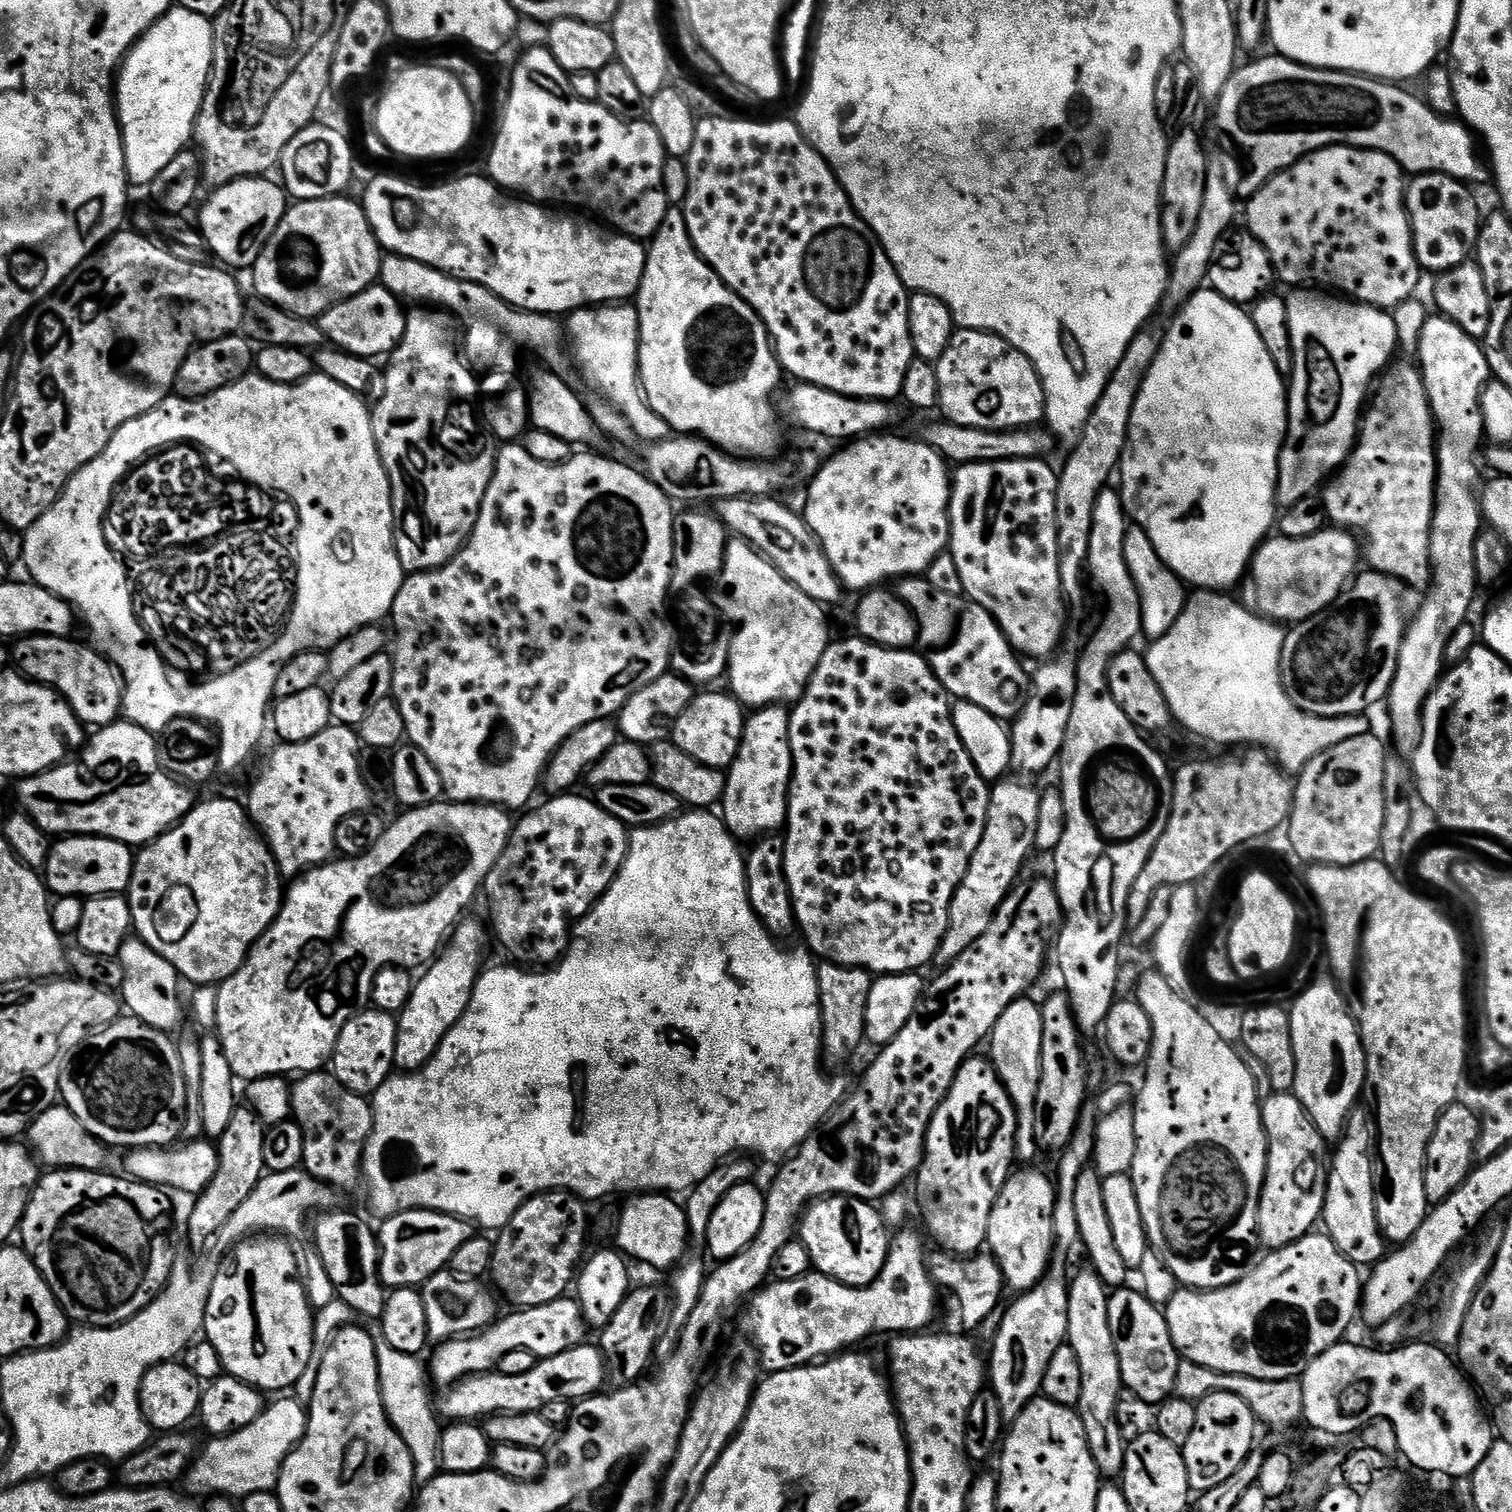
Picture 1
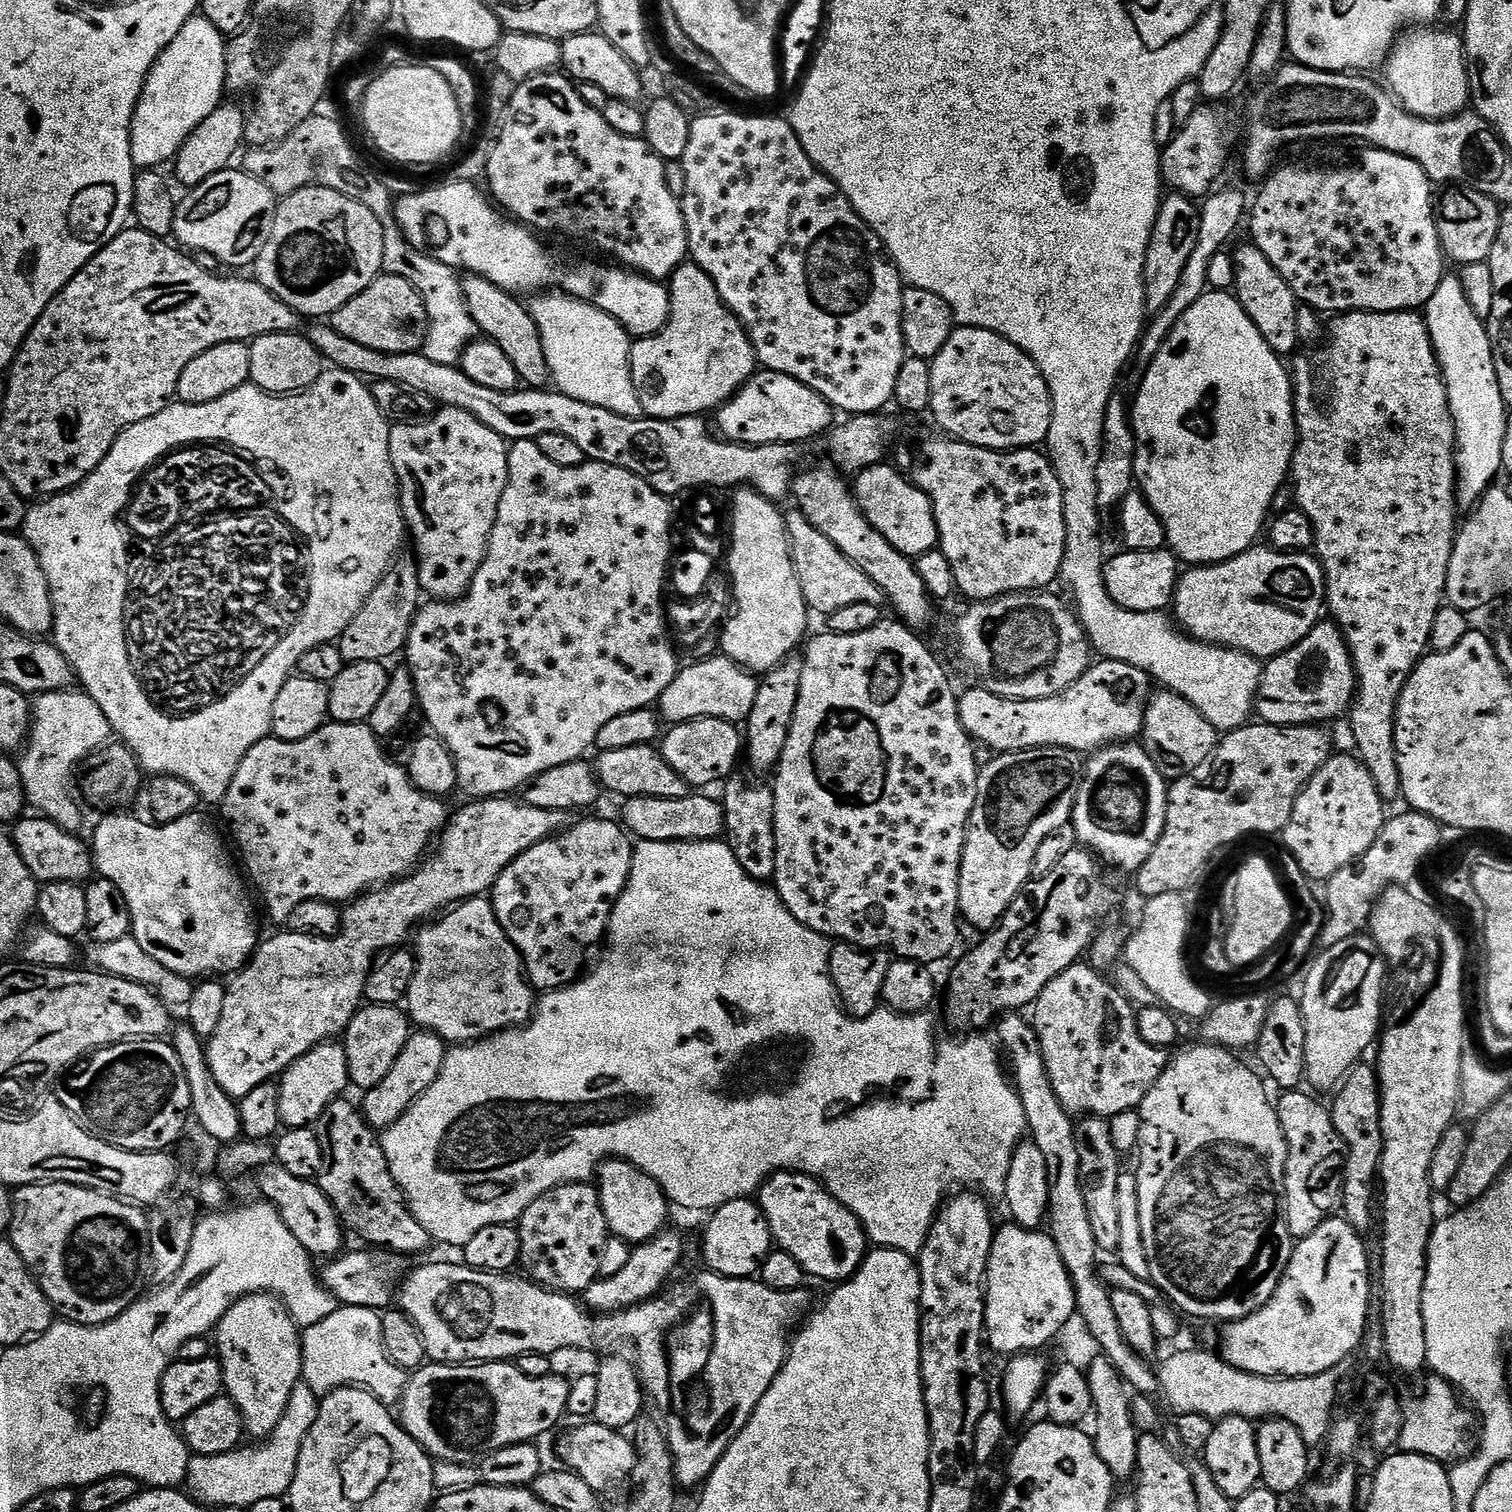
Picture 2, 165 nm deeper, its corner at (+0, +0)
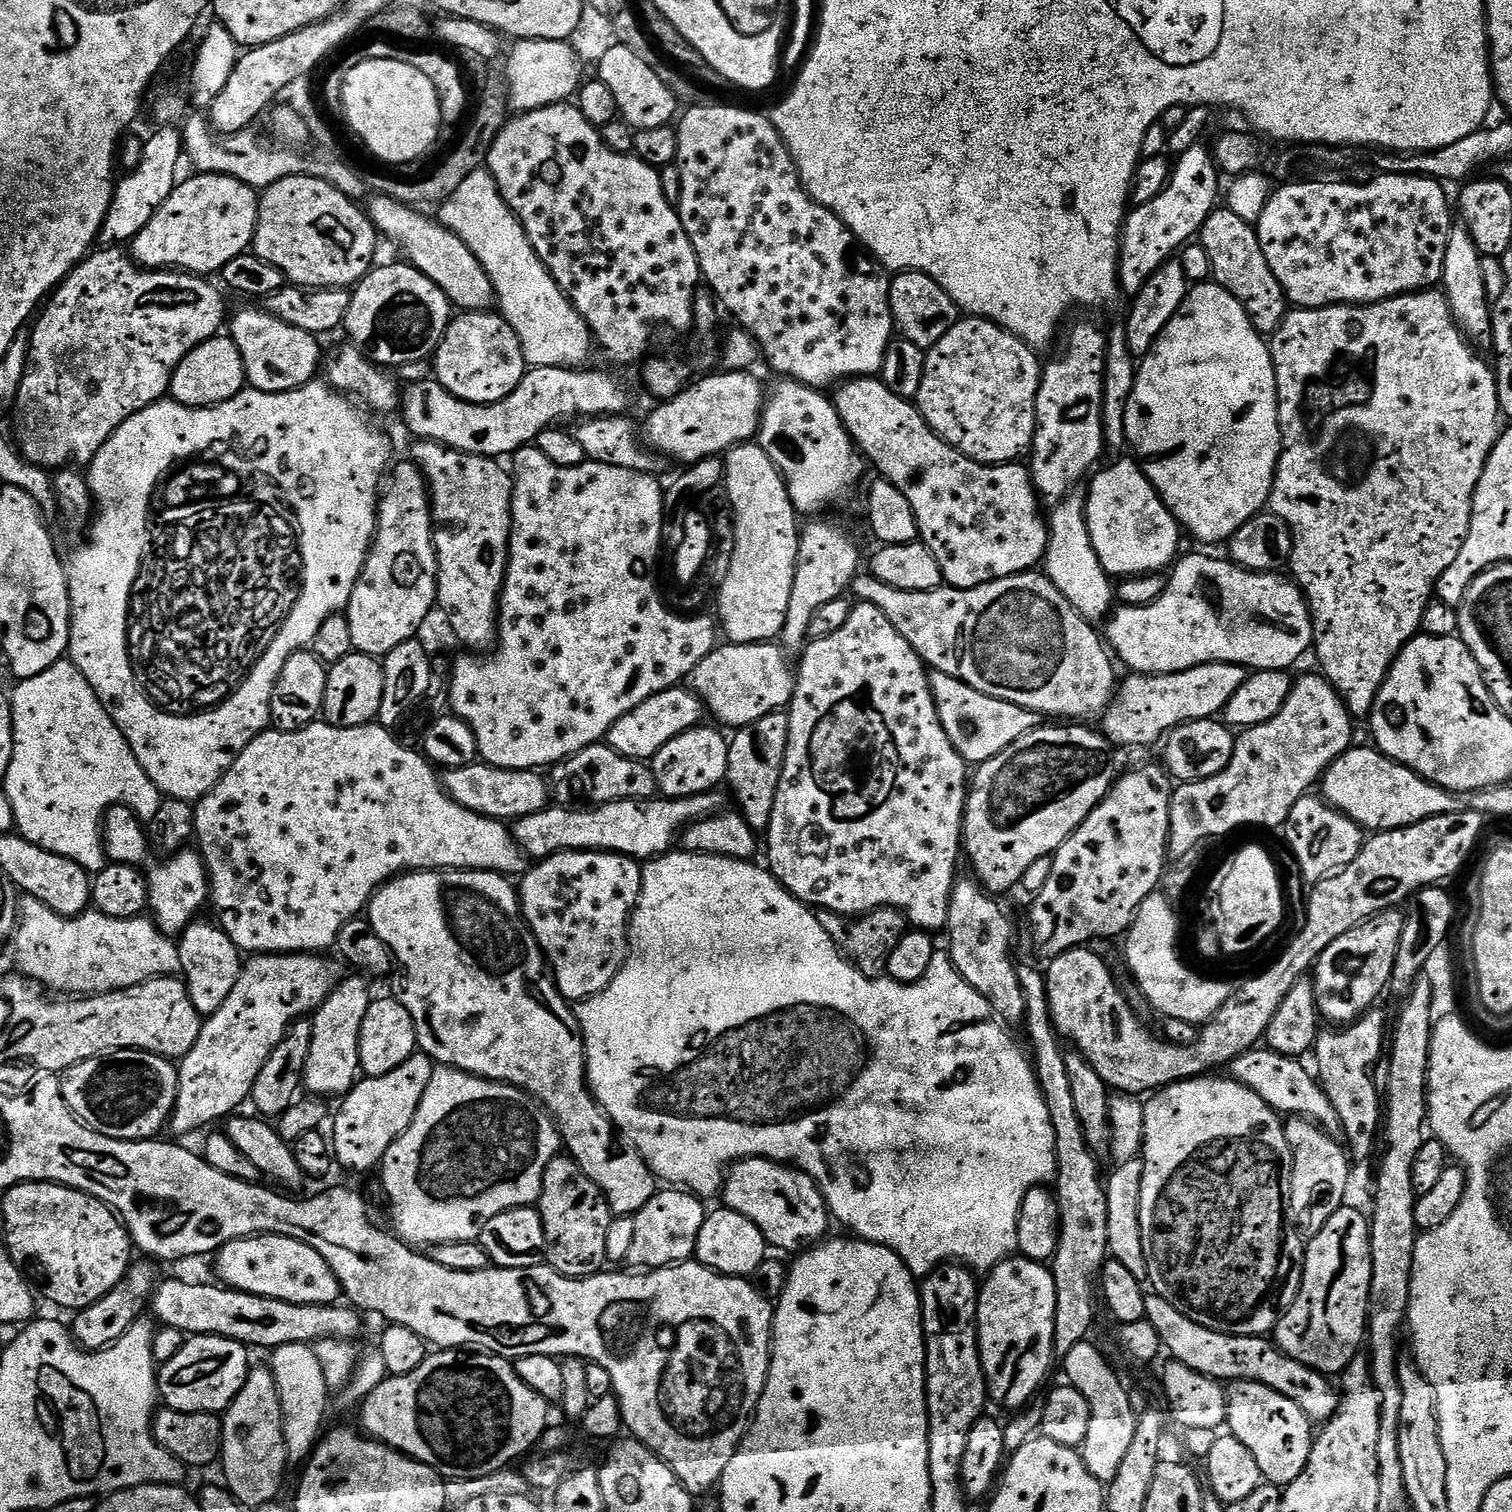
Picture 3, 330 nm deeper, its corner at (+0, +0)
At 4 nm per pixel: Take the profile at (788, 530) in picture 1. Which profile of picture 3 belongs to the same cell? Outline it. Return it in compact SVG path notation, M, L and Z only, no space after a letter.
M1039 571L1023 572L973 588L945 586L929 592L894 590L894 586L886 586L886 582L878 582L878 578L870 574L860 574L853 580L850 592L857 601L878 606L878 610L890 618L890 626L914 646L929 669L950 674L950 678L958 678L974 686L974 690L990 694L990 698L1039 712L1041 717L1099 717L1111 704L1118 687L1118 675L1112 669L1113 657L1101 633L1099 636L1097 629L1083 620L1049 582L1047 575Z

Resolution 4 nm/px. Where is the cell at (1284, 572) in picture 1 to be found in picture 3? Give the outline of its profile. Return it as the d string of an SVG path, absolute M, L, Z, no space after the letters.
M1181 555L1175 561L1174 567L1171 569L1171 572L1173 571L1172 576L1169 575L1167 577L1167 584L1163 594L1153 604L1138 605L1136 607L1117 607L1107 621L1107 624L1109 623L1108 636L1106 632L1107 643L1110 645L1111 651L1118 657L1118 660L1118 655L1120 655L1121 662L1128 667L1128 670L1136 674L1151 674L1157 676L1158 674L1170 674L1171 672L1190 670L1199 664L1242 664L1245 668L1258 672L1282 672L1292 670L1292 667L1307 652L1309 655L1310 649L1313 647L1312 611L1308 608L1308 600L1304 596L1304 591L1289 579L1287 575L1274 572L1250 572L1248 569L1232 563L1231 559L1228 558L1215 560L1212 556L1183 556Z

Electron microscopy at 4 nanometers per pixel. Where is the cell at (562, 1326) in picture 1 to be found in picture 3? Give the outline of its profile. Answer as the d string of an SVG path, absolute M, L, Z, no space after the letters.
M660 1190L642 1210L632 1217L634 1222L634 1238L630 1245L630 1254L627 1258L629 1265L633 1264L636 1270L655 1270L657 1268L671 1268L677 1264L691 1261L696 1254L698 1234L704 1225L706 1208L703 1208L701 1197L694 1196L683 1190Z

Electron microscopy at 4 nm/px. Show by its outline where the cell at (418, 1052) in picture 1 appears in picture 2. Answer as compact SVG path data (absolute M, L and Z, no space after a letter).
M431 1030L413 1031L409 1035L402 1054L398 1054L397 1060L394 1061L390 1074L386 1074L386 1078L382 1078L378 1086L369 1088L363 1093L362 1111L370 1127L383 1130L389 1128L394 1122L398 1122L398 1118L402 1118L402 1114L410 1110L412 1103L422 1098L422 1094L430 1090L430 1086L434 1086L434 1082L442 1074L442 1066L447 1053L446 1041L435 1032Z

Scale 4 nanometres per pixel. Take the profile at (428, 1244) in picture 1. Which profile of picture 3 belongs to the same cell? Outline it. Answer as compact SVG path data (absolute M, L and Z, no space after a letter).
M248 1236L245 1240L235 1240L215 1253L216 1272L221 1285L236 1288L239 1292L249 1292L255 1296L274 1298L291 1304L336 1304L342 1296L342 1289L334 1270L310 1246L285 1236Z

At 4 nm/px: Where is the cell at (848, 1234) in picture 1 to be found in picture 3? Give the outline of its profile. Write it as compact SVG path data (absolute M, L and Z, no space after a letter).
M752 1156L749 1160L736 1161L727 1169L724 1178L722 1204L723 1207L750 1218L750 1222L754 1222L754 1226L762 1230L765 1241L784 1252L796 1254L807 1250L829 1235L828 1201L824 1199L819 1184L805 1172L782 1164L779 1160Z

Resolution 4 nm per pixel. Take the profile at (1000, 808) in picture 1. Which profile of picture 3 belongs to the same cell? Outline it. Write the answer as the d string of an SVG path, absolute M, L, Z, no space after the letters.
M1052 722L1049 728L1038 726L1032 732L1027 732L1022 738L1018 738L1018 742L1014 742L1010 746L1006 746L1006 750L1002 750L994 758L990 758L985 764L979 765L975 769L974 775L970 780L970 791L968 793L968 803L964 806L964 835L962 837L962 852L972 863L975 879L981 888L989 894L1000 894L996 892L1008 892L1013 887L1019 885L1020 879L1026 874L1026 870L1030 870L1030 866L1034 866L1034 862L1038 862L1038 858L1043 856L1052 856L1058 851L1068 839L1076 833L1076 828L1080 825L1094 809L1100 805L1101 800L1112 790L1112 785L1117 779L1118 771L1112 765L1113 745L1099 731L1091 732L1088 728L1083 728L1080 722Z

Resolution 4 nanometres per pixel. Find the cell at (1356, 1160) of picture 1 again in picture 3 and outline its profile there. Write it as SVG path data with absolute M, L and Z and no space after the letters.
M1374 1006L1360 1019L1343 1026L1325 1027L1316 1035L1315 1071L1326 1098L1330 1098L1338 1114L1343 1139L1355 1159L1357 1156L1364 1160L1371 1154L1376 1144L1376 1132L1378 1136L1382 1128L1382 1092L1376 1087L1376 1066L1381 1063L1383 1056L1380 1055L1383 1052L1385 1055L1389 1028L1390 1020Z

